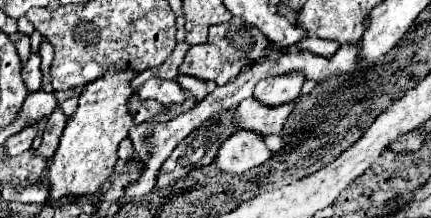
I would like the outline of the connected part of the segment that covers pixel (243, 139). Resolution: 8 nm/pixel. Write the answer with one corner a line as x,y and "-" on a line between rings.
239,130
229,140
223,142
219,148
215,164
221,172
227,174
241,174
249,168
261,166
265,160
271,158
271,150
263,142
263,134
251,130

